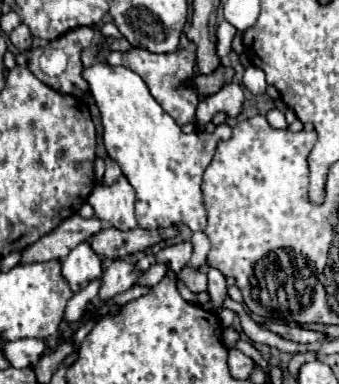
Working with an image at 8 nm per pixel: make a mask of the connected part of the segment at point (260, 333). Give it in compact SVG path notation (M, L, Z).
M230 297L226 299L224 305L226 305L226 309L232 309L234 313L238 313L240 323L242 323L242 331L250 337L250 341L254 341L254 343L264 343L264 345L268 345L268 347L276 347L278 351L286 351L286 353L292 353L292 355L294 355L294 353L306 352L305 345L288 341L288 339L284 339L284 337L268 331L266 327L254 323L254 321L250 319L250 315L244 311L244 307L242 307L240 303L234 303Z

